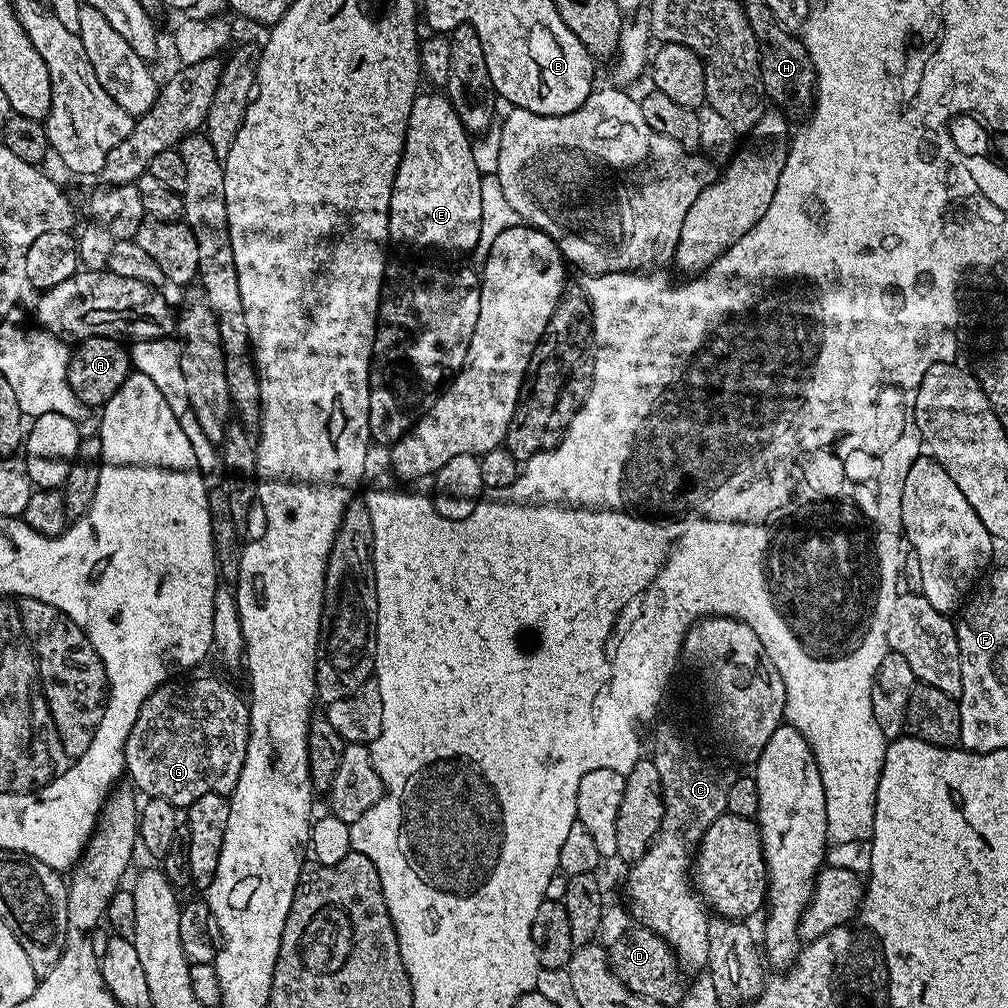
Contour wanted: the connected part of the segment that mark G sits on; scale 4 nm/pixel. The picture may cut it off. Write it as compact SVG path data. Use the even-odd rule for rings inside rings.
M192 680L189 684L165 682L154 689L146 698L138 718L124 743L124 766L127 779L133 789L139 790L145 797L168 800L177 810L186 810L202 794L216 792L228 796L242 774L246 762L246 746L250 714L245 697L240 697L228 684L220 680Z

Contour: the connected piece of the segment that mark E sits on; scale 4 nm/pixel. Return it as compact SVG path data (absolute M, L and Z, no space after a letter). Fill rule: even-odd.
M417 95L410 110L408 129L404 139L404 153L394 178L388 235L400 244L417 244L420 248L441 248L444 252L471 253L482 230L482 171L476 165L477 153L472 151L473 141L462 126L454 106L447 95Z

